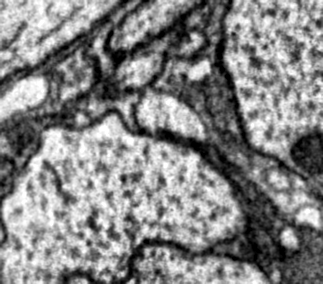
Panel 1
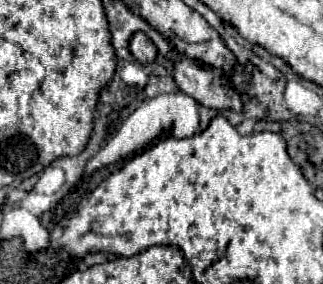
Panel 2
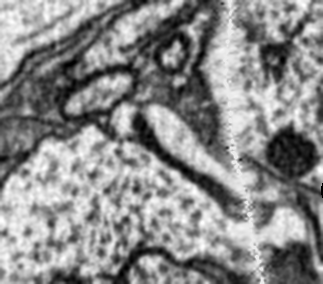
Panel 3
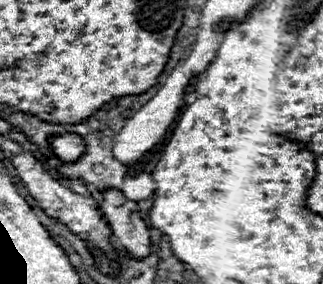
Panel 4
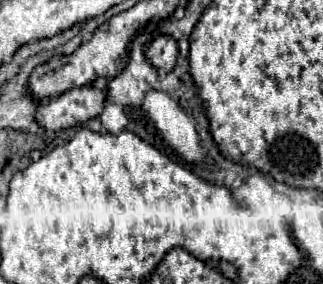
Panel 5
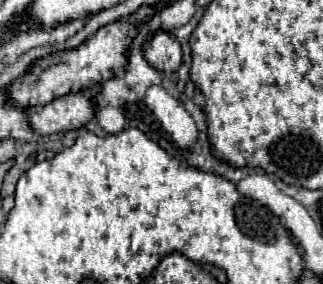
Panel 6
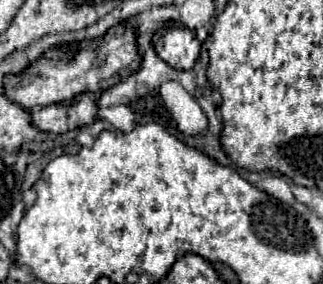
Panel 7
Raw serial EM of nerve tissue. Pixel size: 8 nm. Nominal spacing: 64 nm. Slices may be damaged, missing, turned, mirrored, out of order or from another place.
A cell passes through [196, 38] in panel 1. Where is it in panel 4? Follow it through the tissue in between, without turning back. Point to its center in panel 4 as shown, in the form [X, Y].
[69, 146]

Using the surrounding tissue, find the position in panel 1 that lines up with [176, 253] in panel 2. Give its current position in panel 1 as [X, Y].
[149, 250]

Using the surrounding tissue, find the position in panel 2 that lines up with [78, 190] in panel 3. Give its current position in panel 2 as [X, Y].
[232, 189]

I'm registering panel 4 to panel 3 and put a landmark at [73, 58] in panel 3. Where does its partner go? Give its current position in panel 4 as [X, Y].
[86, 240]

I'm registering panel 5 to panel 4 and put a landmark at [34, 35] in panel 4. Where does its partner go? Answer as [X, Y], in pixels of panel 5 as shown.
[283, 30]

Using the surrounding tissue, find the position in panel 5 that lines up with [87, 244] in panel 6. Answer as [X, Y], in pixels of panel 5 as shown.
[92, 243]

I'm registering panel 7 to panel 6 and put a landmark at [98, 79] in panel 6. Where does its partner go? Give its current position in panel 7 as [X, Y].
[118, 75]

